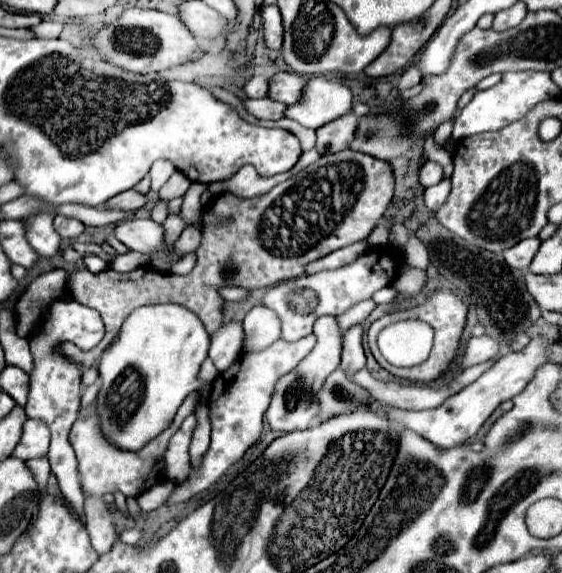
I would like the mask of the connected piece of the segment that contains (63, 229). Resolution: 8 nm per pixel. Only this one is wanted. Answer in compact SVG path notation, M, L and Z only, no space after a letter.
M55 216L53 218L53 228L65 240L73 240L73 238L77 238L85 230L83 222L79 222L75 218L67 218L67 216Z

